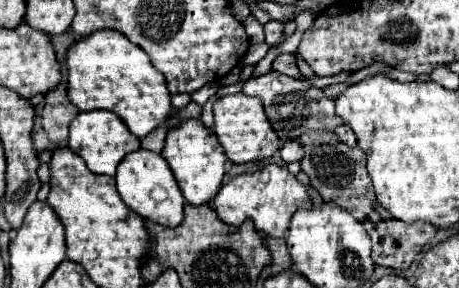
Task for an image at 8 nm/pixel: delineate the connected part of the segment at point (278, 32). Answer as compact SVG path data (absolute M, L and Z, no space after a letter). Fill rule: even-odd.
M269 21L265 25L265 41L269 47L275 47L283 41L283 31L285 31L285 23L283 21Z

